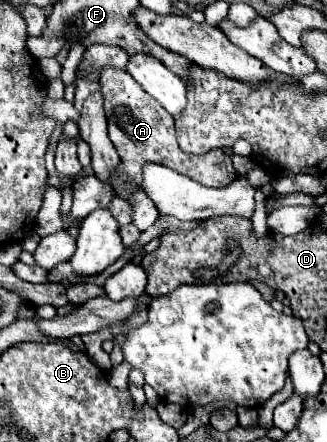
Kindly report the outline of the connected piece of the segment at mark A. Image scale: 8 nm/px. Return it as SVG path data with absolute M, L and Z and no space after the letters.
M103 68L103 74L99 80L101 80L103 98L105 98L109 138L121 158L121 166L123 166L121 176L123 176L123 180L127 180L127 184L113 186L117 196L123 198L123 196L127 196L127 192L135 192L135 188L141 190L143 174L139 172L139 168L147 162L163 164L167 168L173 168L179 174L193 178L195 182L199 182L203 186L213 186L213 188L227 186L237 178L231 158L225 156L221 148L215 148L203 156L193 156L193 154L183 152L177 144L173 116L159 102L155 102L125 70Z

